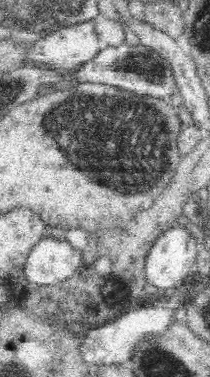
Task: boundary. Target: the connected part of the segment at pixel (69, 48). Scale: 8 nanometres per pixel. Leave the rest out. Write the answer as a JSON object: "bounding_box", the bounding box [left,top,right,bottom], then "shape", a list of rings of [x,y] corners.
{"bounding_box":[30,18,100,72],"shape":[[[88,18],[88,21],[73,22],[58,31],[52,30],[32,47],[30,59],[51,67],[54,65],[62,72],[72,72],[100,51],[100,39],[96,33],[98,20]]]}

